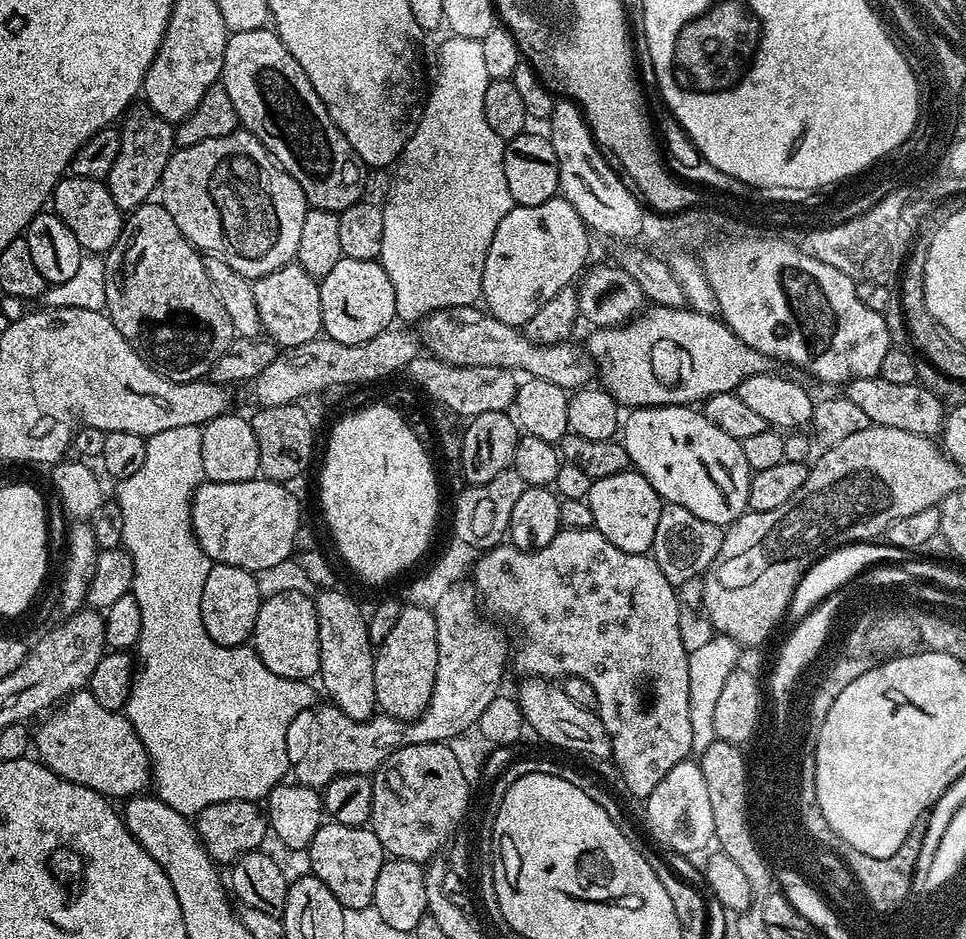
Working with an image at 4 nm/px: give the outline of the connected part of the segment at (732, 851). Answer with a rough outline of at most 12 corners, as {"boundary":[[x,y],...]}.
{"boundary":[[715,739],[698,763],[719,851],[756,868],[737,745]]}

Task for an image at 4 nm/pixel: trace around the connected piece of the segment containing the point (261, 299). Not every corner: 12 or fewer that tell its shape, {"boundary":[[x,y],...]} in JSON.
{"boundary":[[289,262],[255,277],[267,339],[291,350],[321,335],[320,285]]}

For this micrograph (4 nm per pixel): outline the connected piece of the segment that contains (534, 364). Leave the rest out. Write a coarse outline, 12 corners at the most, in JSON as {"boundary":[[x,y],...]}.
{"boundary":[[483,307],[429,311],[420,344],[444,364],[494,366],[575,390],[572,342],[535,344]]}

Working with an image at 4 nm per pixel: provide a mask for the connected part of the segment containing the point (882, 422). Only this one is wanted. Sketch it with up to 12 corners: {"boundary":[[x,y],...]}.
{"boundary":[[849,380],[846,394],[882,428],[935,437],[946,405],[917,382]]}

